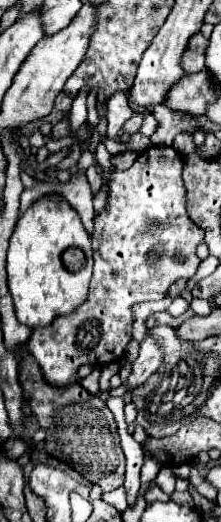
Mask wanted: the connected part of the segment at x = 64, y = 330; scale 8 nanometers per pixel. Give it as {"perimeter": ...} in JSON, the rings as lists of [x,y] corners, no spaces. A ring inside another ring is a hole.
{"perimeter":[[[150,146],[148,150],[144,150],[138,160],[132,164],[132,168],[124,170],[124,172],[114,172],[112,178],[110,178],[110,200],[108,200],[108,206],[100,212],[100,214],[94,214],[94,236],[92,236],[92,244],[94,244],[94,274],[92,274],[92,280],[90,280],[90,288],[88,288],[88,298],[86,302],[76,308],[72,314],[68,316],[58,316],[50,326],[40,326],[40,328],[34,328],[32,330],[32,336],[30,336],[30,342],[26,344],[26,348],[30,350],[30,354],[36,358],[36,362],[40,364],[42,368],[42,374],[46,378],[46,382],[54,384],[54,386],[68,386],[72,382],[76,382],[76,370],[82,366],[82,364],[110,364],[110,362],[116,362],[124,356],[124,348],[128,346],[128,342],[132,340],[132,322],[134,322],[134,312],[132,312],[132,306],[134,304],[140,304],[140,302],[146,302],[146,300],[160,300],[166,296],[168,292],[168,286],[178,280],[178,278],[184,278],[184,280],[190,280],[196,270],[198,270],[198,264],[200,264],[200,258],[196,256],[196,246],[204,240],[204,234],[202,230],[198,230],[198,226],[194,226],[186,214],[186,188],[182,186],[182,156],[170,148],[170,146]],[[180,250],[186,260],[184,262],[174,262],[172,260],[172,254]]]}

